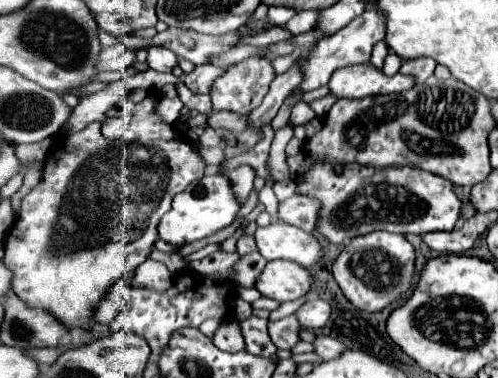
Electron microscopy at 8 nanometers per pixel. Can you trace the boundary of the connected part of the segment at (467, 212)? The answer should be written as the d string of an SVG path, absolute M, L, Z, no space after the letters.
M454 184L454 194L458 194L458 196L462 198L462 214L460 214L460 218L462 218L462 220L470 220L472 216L476 216L474 204L470 202L470 192L466 192L466 188Z

